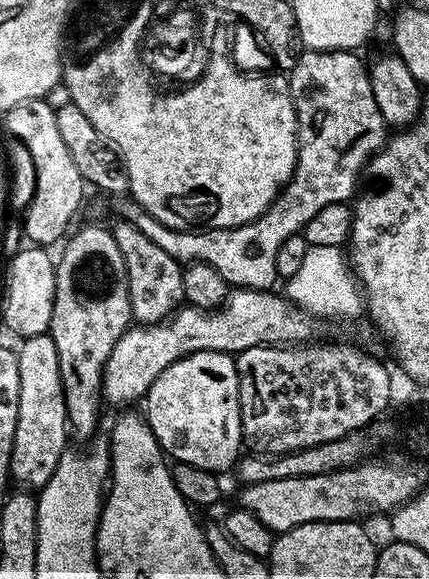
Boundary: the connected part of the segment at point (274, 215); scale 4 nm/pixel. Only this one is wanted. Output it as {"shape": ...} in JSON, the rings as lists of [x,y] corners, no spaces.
{"shape":[[[304,50],[296,57],[296,65],[287,73],[288,89],[296,111],[296,169],[289,178],[284,189],[277,194],[276,201],[256,220],[246,222],[237,228],[209,228],[195,232],[183,232],[177,228],[158,222],[144,211],[139,204],[129,203],[127,219],[150,242],[158,242],[170,258],[181,262],[200,261],[208,263],[218,270],[229,286],[236,288],[258,288],[268,290],[278,280],[274,258],[278,258],[278,246],[286,242],[286,238],[303,233],[306,222],[322,210],[322,206],[342,204],[351,201],[357,195],[356,183],[361,183],[362,173],[368,167],[368,161],[384,147],[386,125],[382,118],[382,110],[378,110],[378,102],[374,102],[374,90],[370,90],[368,68],[359,60],[355,51],[331,52],[330,50]]]}

